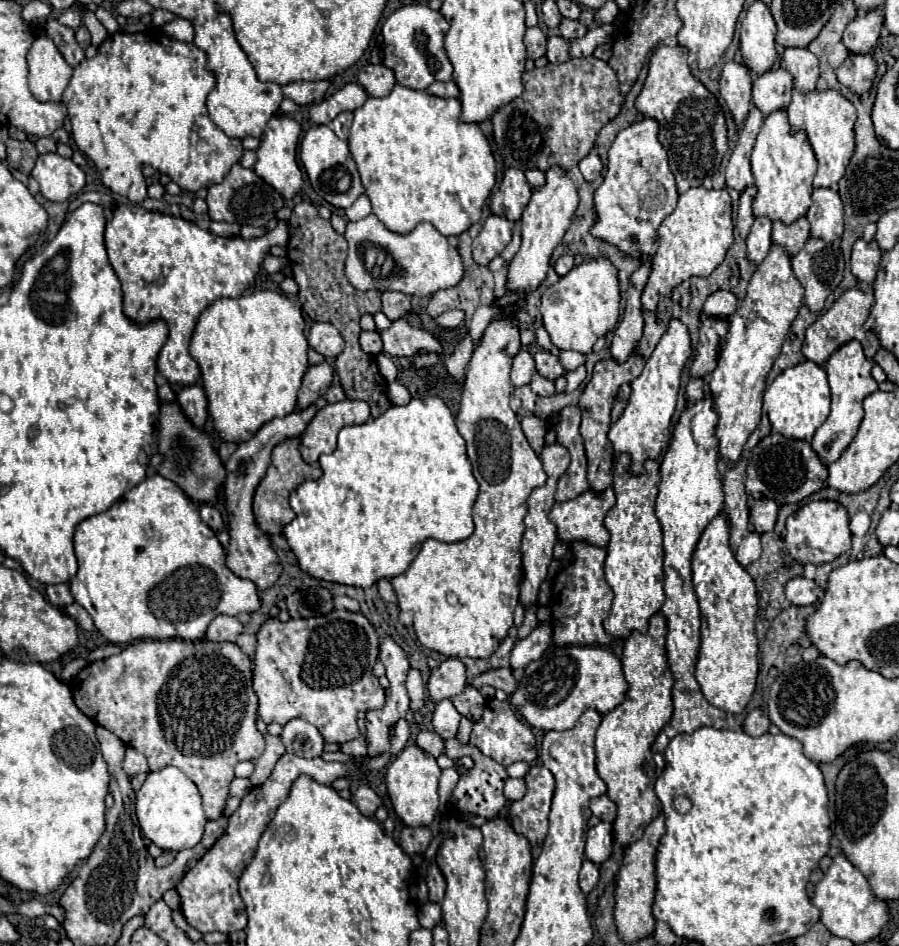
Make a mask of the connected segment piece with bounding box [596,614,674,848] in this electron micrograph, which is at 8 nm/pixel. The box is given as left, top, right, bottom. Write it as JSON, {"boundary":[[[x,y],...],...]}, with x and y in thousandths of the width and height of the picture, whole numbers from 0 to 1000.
{"boundary":[[[736,649],[723,653],[719,670],[703,668],[694,681],[692,710],[699,721],[696,740],[681,753],[670,757],[663,772],[663,814],[676,831],[676,844],[685,848],[687,863],[683,867],[683,886],[694,896],[712,888],[716,875],[734,860],[734,846],[727,839],[727,827],[736,818],[741,805],[734,797],[727,797],[725,784],[732,774],[747,759],[747,715],[741,700],[741,658]]]}

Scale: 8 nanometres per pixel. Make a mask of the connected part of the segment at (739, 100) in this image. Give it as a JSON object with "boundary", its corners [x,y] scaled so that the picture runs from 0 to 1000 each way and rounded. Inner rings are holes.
{"boundary":[[[814,63],[805,68],[801,80],[801,99],[816,123],[819,135],[823,137],[828,127],[832,125],[832,116],[836,110],[836,80],[825,66]]]}

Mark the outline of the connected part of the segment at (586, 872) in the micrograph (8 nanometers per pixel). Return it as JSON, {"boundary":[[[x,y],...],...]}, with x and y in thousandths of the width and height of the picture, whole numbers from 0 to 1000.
{"boundary":[[[650,909],[645,920],[645,939],[650,945],[654,945],[665,934],[665,915],[656,909]]]}

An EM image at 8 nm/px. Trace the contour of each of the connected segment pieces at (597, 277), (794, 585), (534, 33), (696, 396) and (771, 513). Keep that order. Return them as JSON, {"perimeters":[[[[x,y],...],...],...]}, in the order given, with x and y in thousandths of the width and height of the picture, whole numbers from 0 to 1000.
{"perimeters":[[[[674,273],[650,275],[645,281],[636,283],[618,300],[605,307],[601,321],[605,347],[612,353],[614,364],[621,370],[638,370],[645,374],[656,374],[661,362],[674,351],[685,347],[690,334],[687,326],[690,326],[687,288]]],[[[894,609],[881,611],[874,617],[874,632],[883,641],[899,641],[899,638],[910,636],[912,626],[914,624],[908,619],[908,615],[905,613],[897,613]]],[[[598,27],[585,32],[583,47],[585,47],[587,61],[592,61],[592,63],[596,63],[596,61],[607,57],[607,38],[605,38],[605,34]]],[[[774,400],[774,402],[768,402],[768,406],[763,408],[763,416],[765,416],[765,423],[772,427],[772,425],[779,425],[785,421],[785,404],[781,400]]],[[[848,526],[839,533],[839,537],[834,539],[834,554],[836,560],[843,564],[850,562],[859,562],[861,554],[863,554],[863,545],[865,545],[865,533],[859,531],[857,526]]]]}

